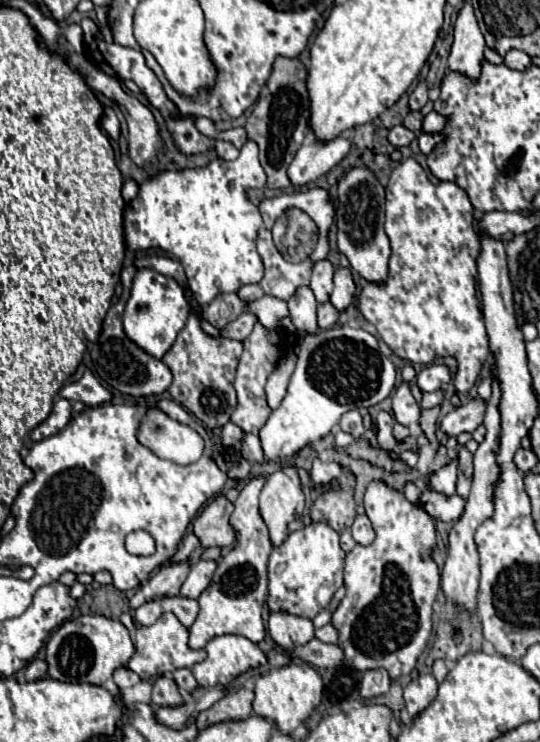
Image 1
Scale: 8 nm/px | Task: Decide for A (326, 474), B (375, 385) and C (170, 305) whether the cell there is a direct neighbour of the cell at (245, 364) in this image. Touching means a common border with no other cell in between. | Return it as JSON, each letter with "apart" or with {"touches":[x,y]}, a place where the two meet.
{"A":"apart","B":{"touches":[265,422]},"C":"apart"}

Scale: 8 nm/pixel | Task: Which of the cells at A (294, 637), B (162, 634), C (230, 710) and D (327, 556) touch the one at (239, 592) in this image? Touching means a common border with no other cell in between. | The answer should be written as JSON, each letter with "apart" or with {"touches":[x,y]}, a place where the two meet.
{"A":{"touches":[265,625]},"B":{"touches":[188,644]},"C":"apart","D":{"touches":[267,580]}}

